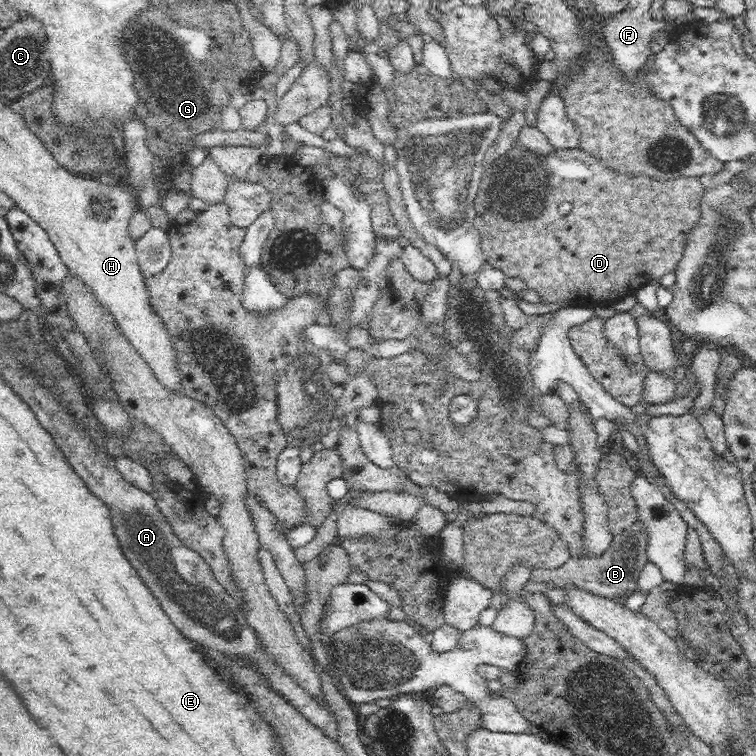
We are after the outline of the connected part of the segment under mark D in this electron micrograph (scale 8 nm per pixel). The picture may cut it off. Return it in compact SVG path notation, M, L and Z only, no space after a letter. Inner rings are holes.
M519 145L512 146L505 154L501 155L492 166L484 170L480 180L480 192L476 196L476 218L475 227L481 239L481 249L486 255L485 266L500 269L506 277L520 277L526 281L526 288L531 288L538 292L542 299L542 304L558 302L562 308L570 306L596 306L613 307L618 301L627 296L635 295L635 292L651 280L661 280L661 277L675 271L678 263L682 260L688 236L692 228L700 222L700 204L704 196L705 178L689 176L678 177L672 180L661 181L650 178L646 175L630 175L624 171L618 171L606 165L602 159L594 157L582 148L562 148L554 150L554 154L546 157L538 157L534 150L522 148ZM562 202L571 202L572 210L563 216L558 213L558 208Z

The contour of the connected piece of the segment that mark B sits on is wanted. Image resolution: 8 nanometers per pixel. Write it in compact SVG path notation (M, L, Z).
M638 519L630 528L615 534L608 546L608 550L600 556L570 557L566 564L562 564L552 570L545 568L533 569L530 581L540 582L548 585L551 589L566 589L574 587L580 591L589 592L596 596L618 600L624 596L627 599L633 592L638 591L638 580L646 558L648 548L648 531L644 523Z

